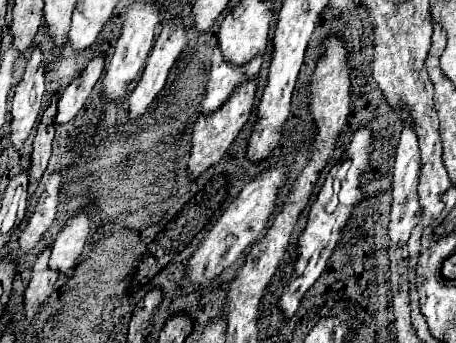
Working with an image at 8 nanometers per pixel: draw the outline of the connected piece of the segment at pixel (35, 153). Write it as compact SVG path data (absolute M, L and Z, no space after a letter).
M55 92L49 100L49 106L45 108L41 122L37 126L37 134L33 140L33 150L31 150L31 168L29 168L29 194L33 194L33 190L37 188L39 178L43 176L47 162L49 162L49 154L51 154L51 142L55 138L55 114L57 114L57 100L59 100L59 92Z

